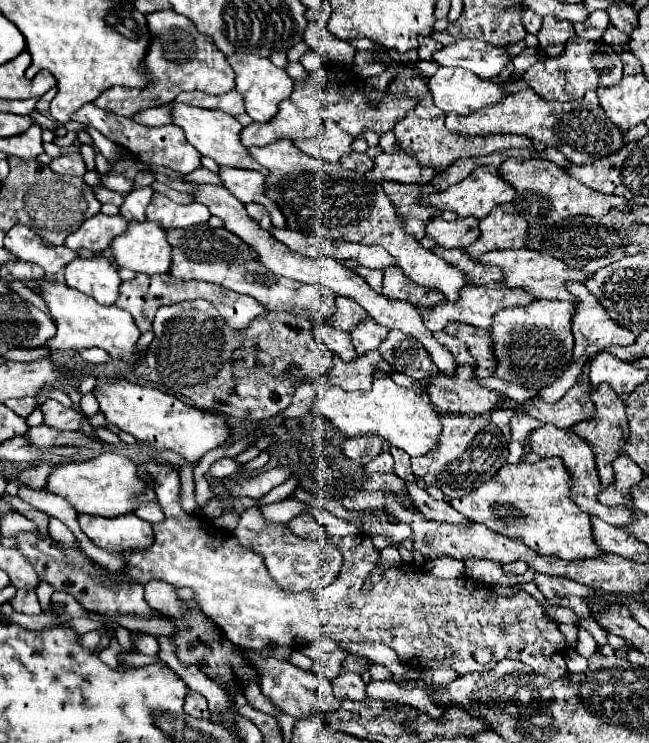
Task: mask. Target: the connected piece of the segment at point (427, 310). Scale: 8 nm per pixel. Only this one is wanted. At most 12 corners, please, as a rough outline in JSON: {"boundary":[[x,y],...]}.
{"boundary":[[501,283],[465,287],[457,303],[417,307],[435,333],[449,321],[479,329],[533,297]]}

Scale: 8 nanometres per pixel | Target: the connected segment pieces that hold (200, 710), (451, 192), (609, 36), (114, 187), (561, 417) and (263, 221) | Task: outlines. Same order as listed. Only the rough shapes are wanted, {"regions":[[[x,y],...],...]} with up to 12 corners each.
{"regions":[[[187,691],[185,711],[191,717],[209,719],[207,699]],[[479,165],[421,203],[459,217],[489,215],[511,203],[515,189],[495,167]],[[613,25],[605,29],[603,41],[605,43],[627,43],[619,29]],[[117,173],[101,175],[101,185],[121,195],[133,189],[133,183]],[[573,385],[557,403],[541,397],[515,403],[527,413],[559,429],[593,417],[591,385]],[[257,203],[245,205],[249,217],[265,229],[271,227],[269,213]]]}

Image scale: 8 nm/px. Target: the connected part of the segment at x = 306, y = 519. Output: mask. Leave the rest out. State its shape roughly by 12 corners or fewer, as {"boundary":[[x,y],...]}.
{"boundary":[[307,513],[293,517],[287,525],[295,535],[309,539],[329,537],[323,523]]}

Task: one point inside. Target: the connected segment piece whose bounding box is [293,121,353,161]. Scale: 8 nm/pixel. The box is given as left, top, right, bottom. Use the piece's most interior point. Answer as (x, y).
(332, 143)

